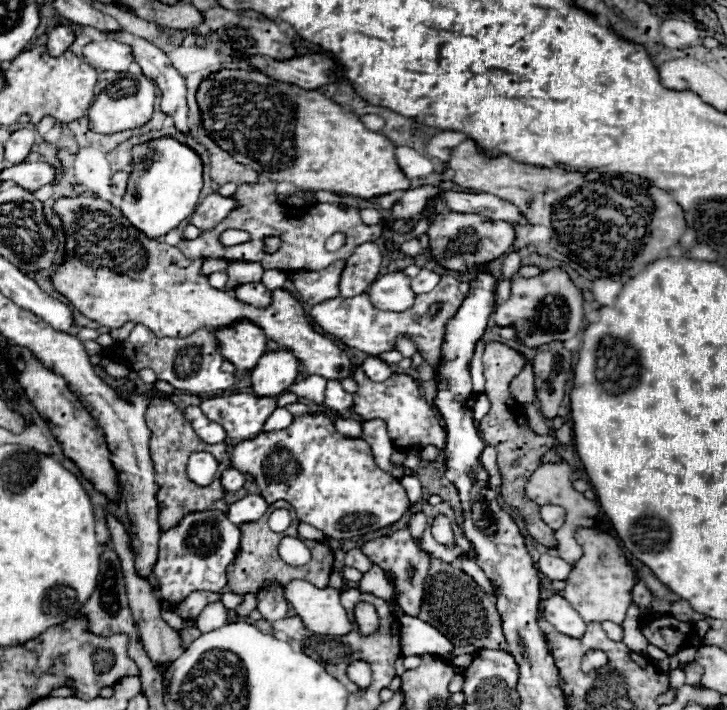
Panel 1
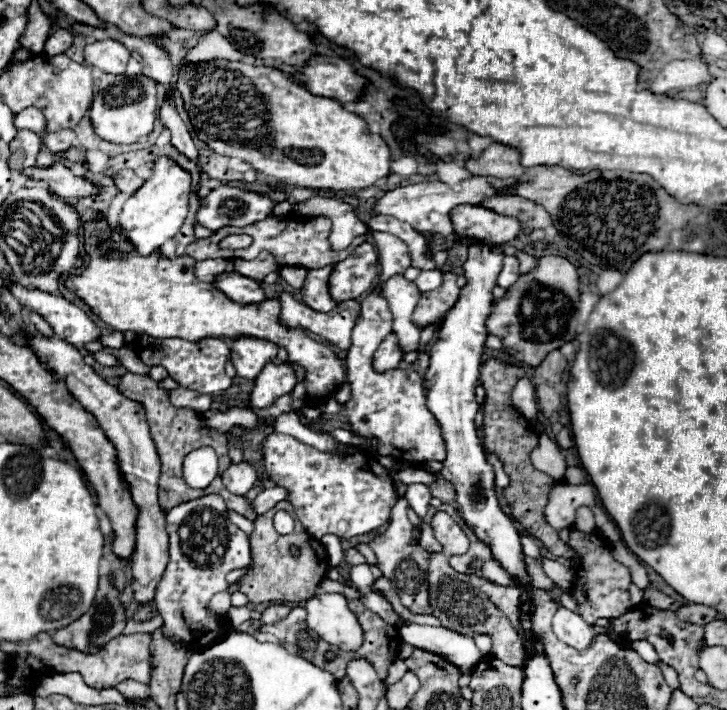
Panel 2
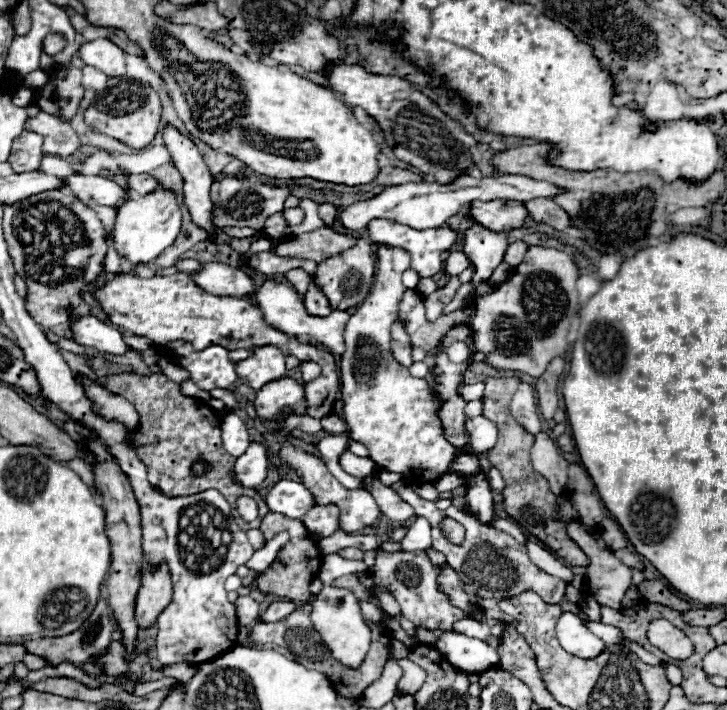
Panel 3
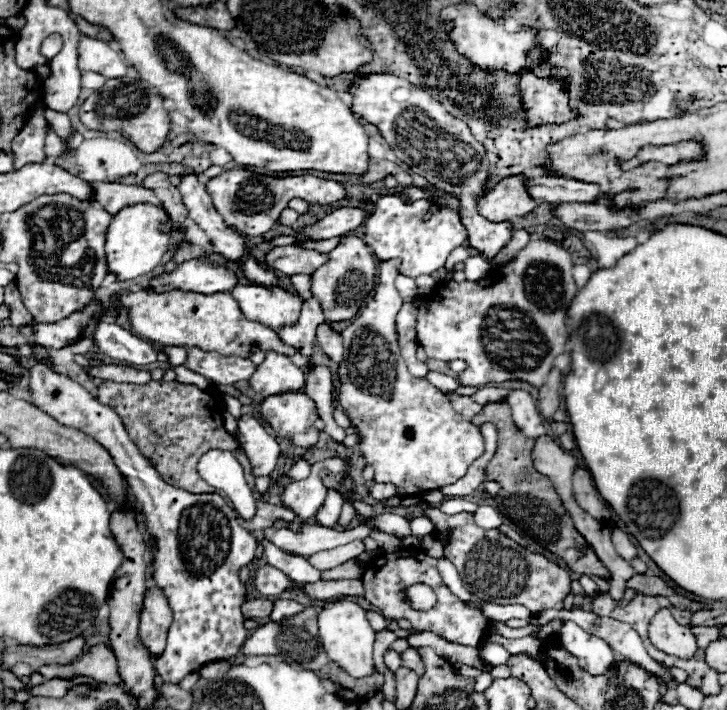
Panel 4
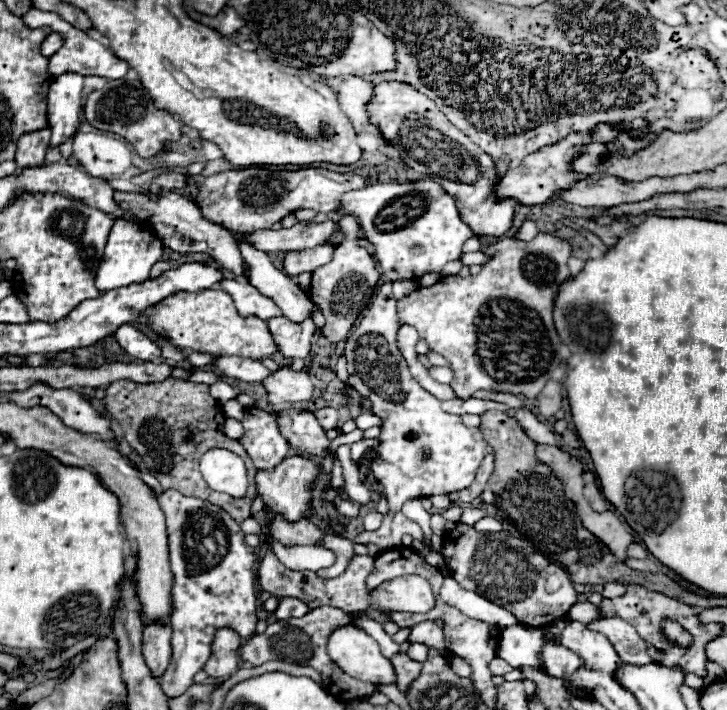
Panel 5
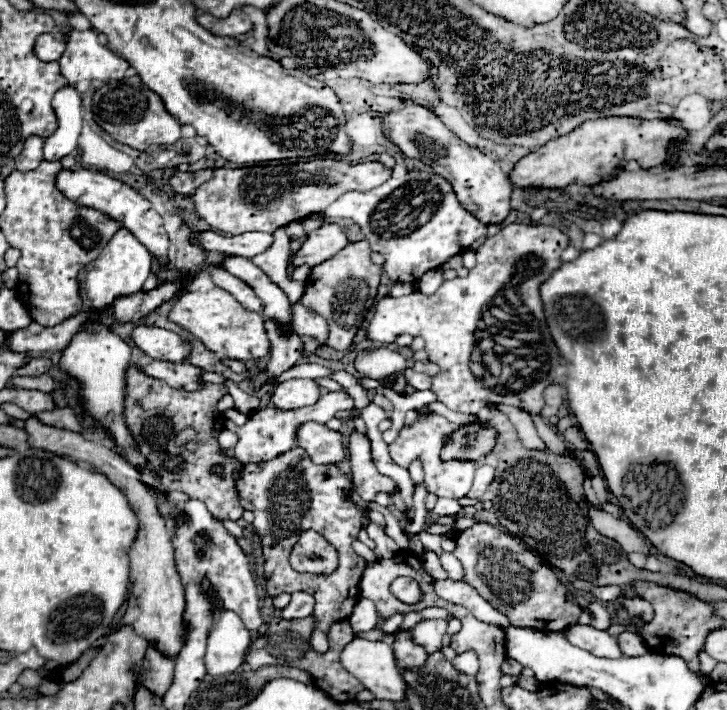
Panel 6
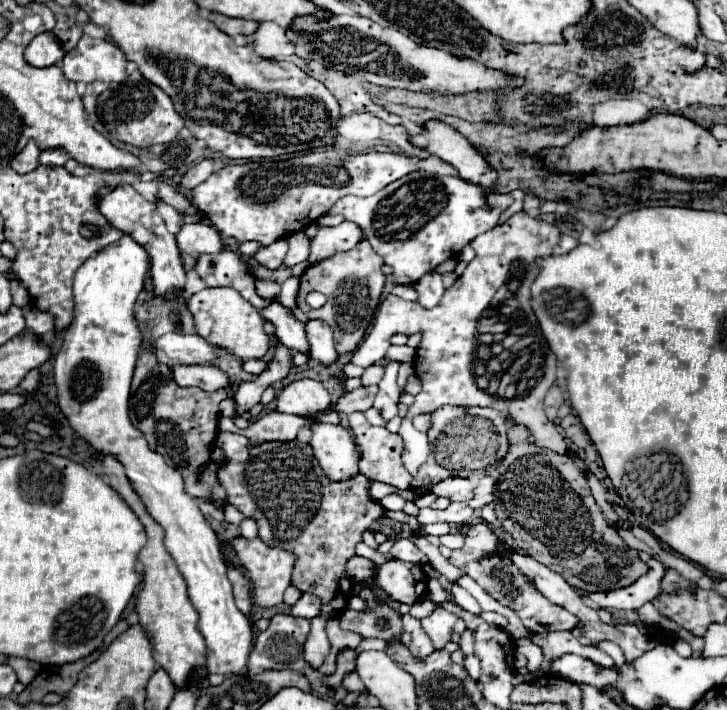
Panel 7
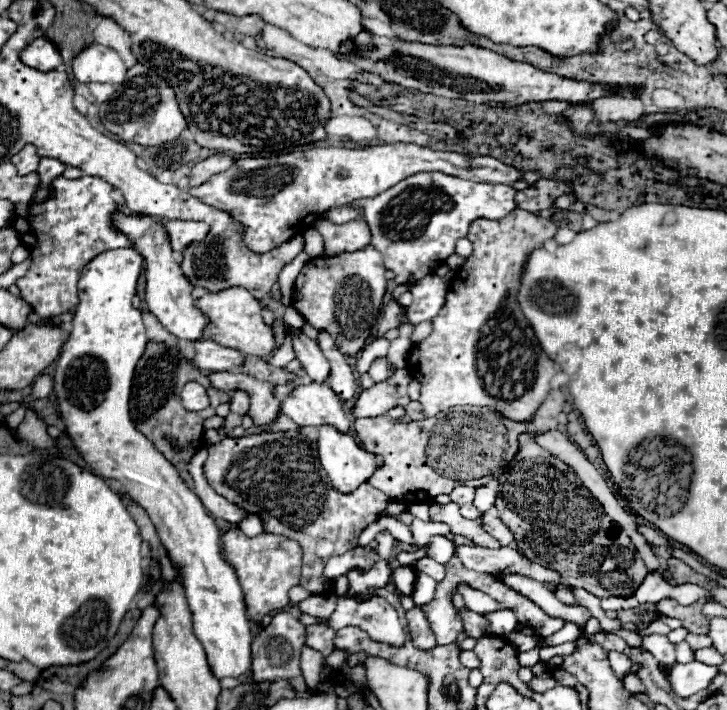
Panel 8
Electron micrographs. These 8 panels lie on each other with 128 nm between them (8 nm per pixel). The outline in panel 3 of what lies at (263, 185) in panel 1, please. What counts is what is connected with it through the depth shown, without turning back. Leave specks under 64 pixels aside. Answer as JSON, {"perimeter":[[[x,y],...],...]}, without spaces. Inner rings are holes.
{"perimeter":[[[328,226],[316,228],[312,232],[304,232],[300,236],[288,236],[278,242],[274,242],[272,250],[278,256],[290,256],[290,258],[302,258],[302,260],[312,260],[316,264],[322,264],[334,254],[342,254],[344,250],[352,248],[356,244],[356,238],[338,234],[330,230]],[[258,230],[258,234],[256,234],[256,236],[250,236],[250,238],[230,238],[230,248],[236,250],[238,254],[246,254],[246,252],[250,250],[250,244],[252,244],[254,240],[262,238],[262,236],[266,236],[270,242],[274,242],[272,236],[268,236],[266,232],[260,232],[260,230]]]}

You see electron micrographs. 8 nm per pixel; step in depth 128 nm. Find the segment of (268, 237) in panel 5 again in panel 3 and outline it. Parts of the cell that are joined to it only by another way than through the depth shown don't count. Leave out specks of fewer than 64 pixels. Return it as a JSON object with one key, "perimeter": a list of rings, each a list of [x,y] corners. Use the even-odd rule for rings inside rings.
{"perimeter":[[[460,176],[450,184],[406,182],[406,184],[398,184],[398,186],[388,186],[386,190],[382,190],[378,196],[374,196],[370,200],[346,206],[338,214],[338,222],[346,230],[360,230],[372,218],[390,218],[398,224],[406,224],[416,230],[426,230],[426,228],[438,228],[438,226],[446,224],[446,220],[456,216],[458,210],[464,204],[470,204],[472,200],[488,202],[488,200],[504,198],[504,200],[524,202],[524,200],[532,200],[532,198],[552,198],[558,192],[560,192],[558,186],[552,186],[550,182],[540,182],[540,180],[534,180],[528,176],[484,176],[480,180]]]}

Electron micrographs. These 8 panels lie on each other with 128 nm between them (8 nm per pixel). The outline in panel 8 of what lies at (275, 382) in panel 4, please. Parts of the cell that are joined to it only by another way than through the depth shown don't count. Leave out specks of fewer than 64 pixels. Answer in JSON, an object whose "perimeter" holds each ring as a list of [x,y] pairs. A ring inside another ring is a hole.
{"perimeter":[[[306,384],[306,386],[298,386],[290,392],[288,398],[282,400],[280,410],[284,416],[292,418],[296,424],[300,426],[322,426],[322,424],[332,424],[336,426],[340,432],[348,432],[350,430],[350,420],[346,418],[340,398],[332,392],[332,388],[328,384]]]}

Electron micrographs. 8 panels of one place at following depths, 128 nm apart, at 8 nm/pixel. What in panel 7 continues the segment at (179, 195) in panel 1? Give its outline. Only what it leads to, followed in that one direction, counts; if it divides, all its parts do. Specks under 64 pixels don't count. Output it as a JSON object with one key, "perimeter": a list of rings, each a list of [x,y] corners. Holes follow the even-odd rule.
{"perimeter":[[[122,236],[118,242],[108,244],[108,248],[100,250],[96,256],[88,258],[80,270],[74,274],[74,318],[64,334],[64,344],[60,354],[54,360],[54,380],[58,388],[58,402],[68,420],[68,424],[90,444],[94,452],[112,454],[124,468],[128,478],[132,478],[132,488],[144,498],[148,512],[156,522],[164,528],[164,544],[166,550],[172,554],[180,574],[186,580],[190,602],[198,612],[198,630],[206,640],[206,664],[210,674],[238,674],[252,650],[252,626],[248,618],[236,608],[232,596],[232,584],[226,576],[226,564],[222,560],[222,552],[218,548],[218,538],[210,526],[210,522],[198,510],[194,498],[184,492],[184,482],[180,474],[164,464],[160,454],[154,454],[144,440],[144,434],[136,430],[128,418],[128,398],[130,398],[130,384],[134,374],[134,364],[140,352],[140,330],[134,320],[134,302],[144,288],[144,276],[148,274],[150,258],[146,250],[134,242],[130,236]]]}

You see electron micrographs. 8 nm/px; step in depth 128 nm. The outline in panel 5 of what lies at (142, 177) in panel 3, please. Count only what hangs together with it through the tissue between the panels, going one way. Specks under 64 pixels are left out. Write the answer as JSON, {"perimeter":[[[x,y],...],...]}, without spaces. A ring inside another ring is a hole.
{"perimeter":[[[164,172],[154,178],[154,184],[158,184],[164,190],[174,190],[174,188],[186,188],[186,178],[176,172]]]}

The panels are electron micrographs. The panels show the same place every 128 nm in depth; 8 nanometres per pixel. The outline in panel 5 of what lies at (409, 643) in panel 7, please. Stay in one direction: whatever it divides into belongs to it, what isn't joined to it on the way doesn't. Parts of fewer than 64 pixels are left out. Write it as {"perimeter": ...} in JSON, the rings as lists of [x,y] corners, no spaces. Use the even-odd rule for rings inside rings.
{"perimeter":[[[400,652],[392,658],[392,666],[394,666],[394,672],[396,672],[396,686],[402,694],[408,692],[410,684],[416,680],[416,676],[420,674],[422,670],[422,664],[420,662],[414,662],[406,656],[406,652]]]}

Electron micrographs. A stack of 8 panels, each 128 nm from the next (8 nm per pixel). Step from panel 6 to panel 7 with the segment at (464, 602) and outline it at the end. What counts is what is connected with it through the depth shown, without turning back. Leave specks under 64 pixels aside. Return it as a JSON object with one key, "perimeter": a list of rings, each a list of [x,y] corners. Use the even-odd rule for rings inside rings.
{"perimeter":[[[428,580],[428,598],[434,600],[434,602],[446,602],[448,592],[440,586],[438,580]]]}

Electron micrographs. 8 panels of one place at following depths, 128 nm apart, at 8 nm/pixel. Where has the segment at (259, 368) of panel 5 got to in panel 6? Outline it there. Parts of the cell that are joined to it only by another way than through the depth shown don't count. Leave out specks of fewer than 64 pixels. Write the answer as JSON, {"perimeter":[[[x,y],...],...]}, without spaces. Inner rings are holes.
{"perimeter":[[[300,364],[300,366],[288,368],[272,382],[282,382],[282,380],[290,380],[290,378],[318,378],[318,376],[328,376],[328,374],[330,374],[330,370],[320,364]]]}

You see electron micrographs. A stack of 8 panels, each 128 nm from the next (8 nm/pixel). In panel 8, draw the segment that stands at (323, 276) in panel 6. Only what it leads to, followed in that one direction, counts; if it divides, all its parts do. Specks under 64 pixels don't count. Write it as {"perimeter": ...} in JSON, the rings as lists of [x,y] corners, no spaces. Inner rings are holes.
{"perimeter":[[[374,246],[332,258],[310,258],[294,282],[292,306],[314,328],[326,330],[342,354],[354,356],[366,346],[380,316],[382,298],[386,294],[384,272],[382,254]]]}

